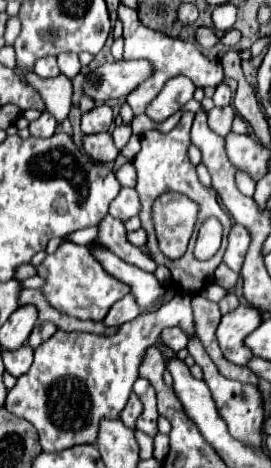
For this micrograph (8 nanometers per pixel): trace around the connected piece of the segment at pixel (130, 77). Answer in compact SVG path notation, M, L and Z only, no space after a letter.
M144 59L104 63L88 75L84 83L84 93L96 103L128 97L130 91L150 79L150 75L154 75L154 67L150 67L150 63Z

